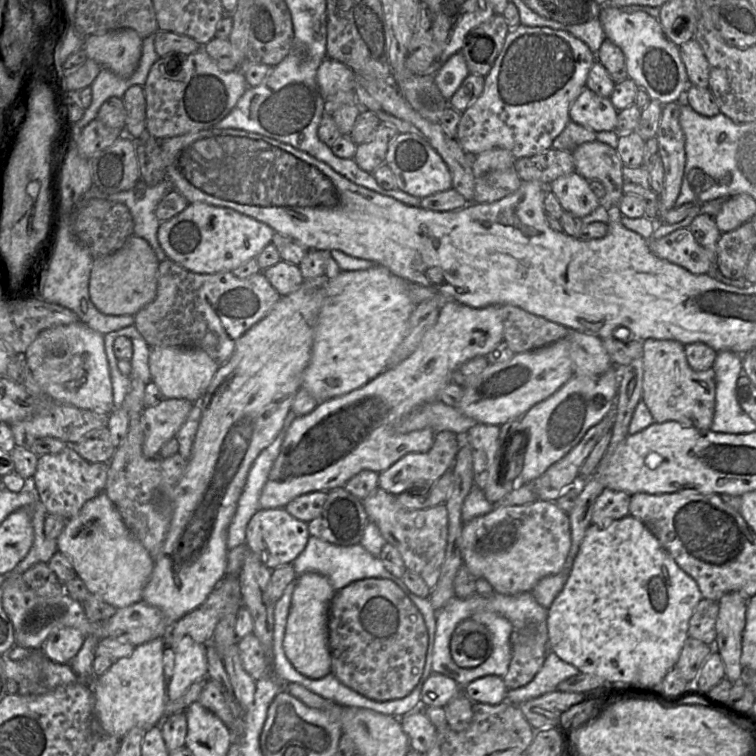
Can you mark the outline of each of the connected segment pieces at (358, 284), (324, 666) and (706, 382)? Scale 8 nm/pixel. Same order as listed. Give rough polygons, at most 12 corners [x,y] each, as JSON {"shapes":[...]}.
{"shapes":[[[381,265],[325,277],[301,383],[317,403],[386,370],[415,308]],[[316,572],[295,580],[283,649],[311,679],[332,671],[328,610]],[[646,339],[642,401],[654,423],[709,430],[713,367]]]}

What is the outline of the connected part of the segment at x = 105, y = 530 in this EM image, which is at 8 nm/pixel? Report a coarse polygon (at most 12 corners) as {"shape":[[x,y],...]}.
{"shape":[[105,492],[56,542],[89,593],[142,600],[154,560]]}

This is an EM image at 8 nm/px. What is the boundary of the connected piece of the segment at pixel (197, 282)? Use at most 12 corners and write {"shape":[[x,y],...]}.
{"shape":[[170,259],[134,316],[151,348],[217,364],[281,295],[263,272],[198,274]]}

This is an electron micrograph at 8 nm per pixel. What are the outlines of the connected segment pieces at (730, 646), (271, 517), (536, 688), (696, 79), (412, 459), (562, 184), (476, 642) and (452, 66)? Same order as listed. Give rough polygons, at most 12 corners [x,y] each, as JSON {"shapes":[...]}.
{"shapes":[[[737,592],[718,601],[713,650],[726,678],[744,678],[740,658],[748,599]],[[285,508],[258,509],[246,544],[270,570],[293,562],[310,537]],[[549,651],[527,685],[508,690],[514,705],[554,692],[579,669]],[[694,39],[679,47],[690,84],[709,87],[709,63]],[[436,431],[431,449],[379,473],[378,488],[423,494],[451,470],[461,437]],[[576,171],[549,185],[564,211],[583,218],[601,200]],[[472,619],[451,636],[451,657],[461,668],[491,655],[491,633]],[[462,52],[452,55],[434,75],[450,102],[470,75]]]}

